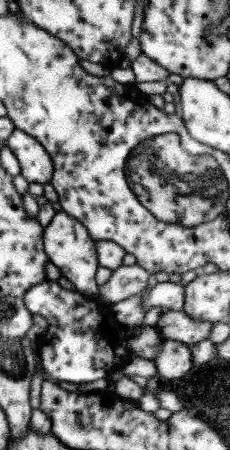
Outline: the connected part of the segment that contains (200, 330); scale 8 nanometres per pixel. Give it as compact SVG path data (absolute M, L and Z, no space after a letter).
M165 310L153 326L162 340L176 341L190 347L209 337L212 324L189 319L181 310Z

